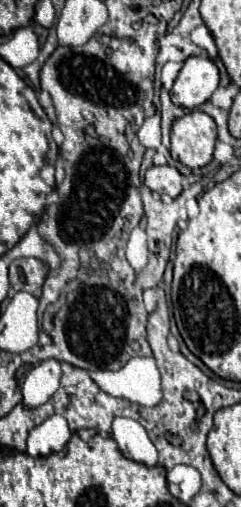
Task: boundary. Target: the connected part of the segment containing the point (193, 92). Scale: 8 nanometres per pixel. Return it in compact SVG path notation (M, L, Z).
M198 55L188 57L170 89L172 103L184 109L196 109L210 101L212 93L218 89L218 81L218 67L210 59Z

